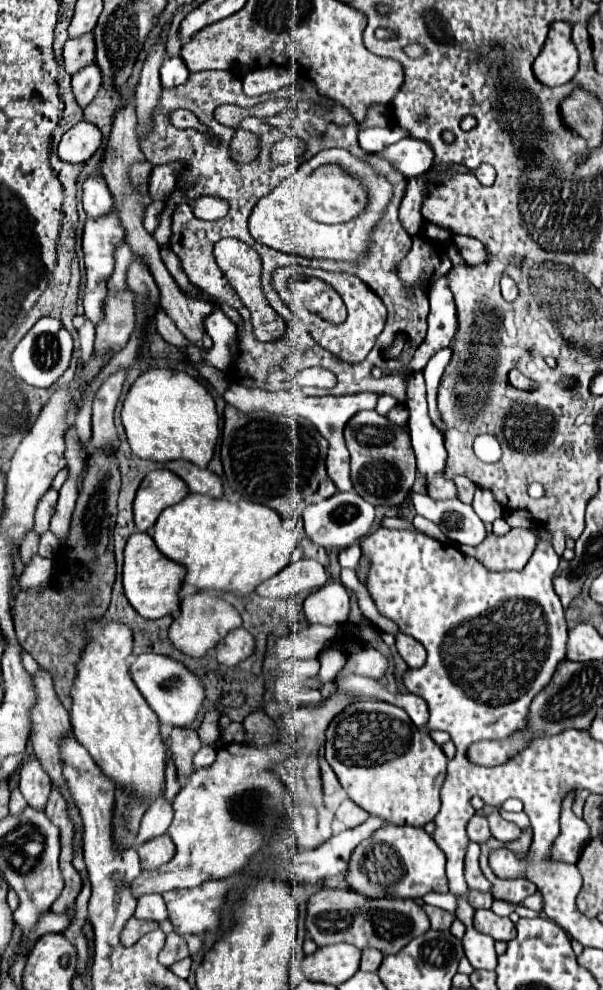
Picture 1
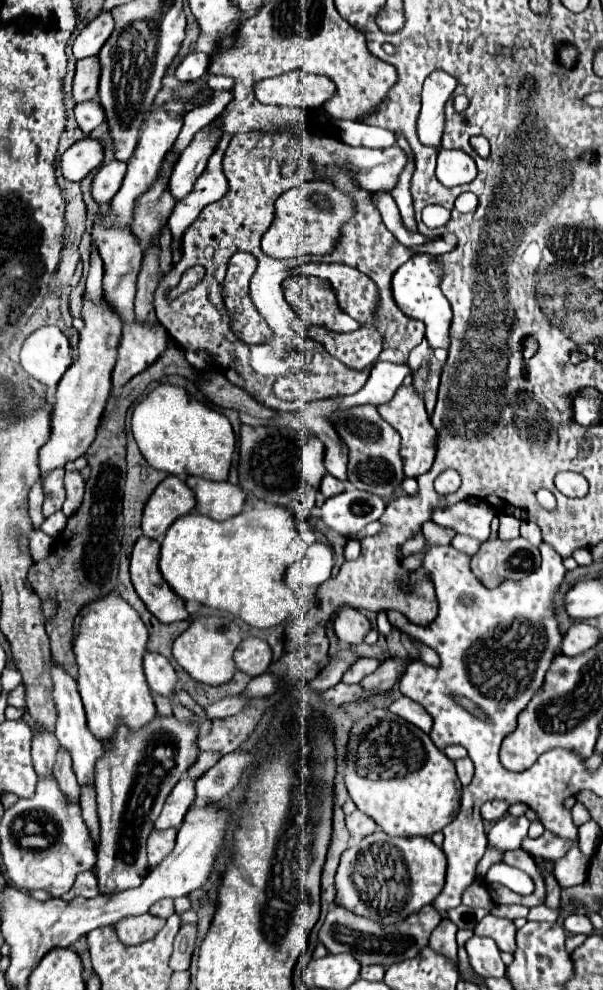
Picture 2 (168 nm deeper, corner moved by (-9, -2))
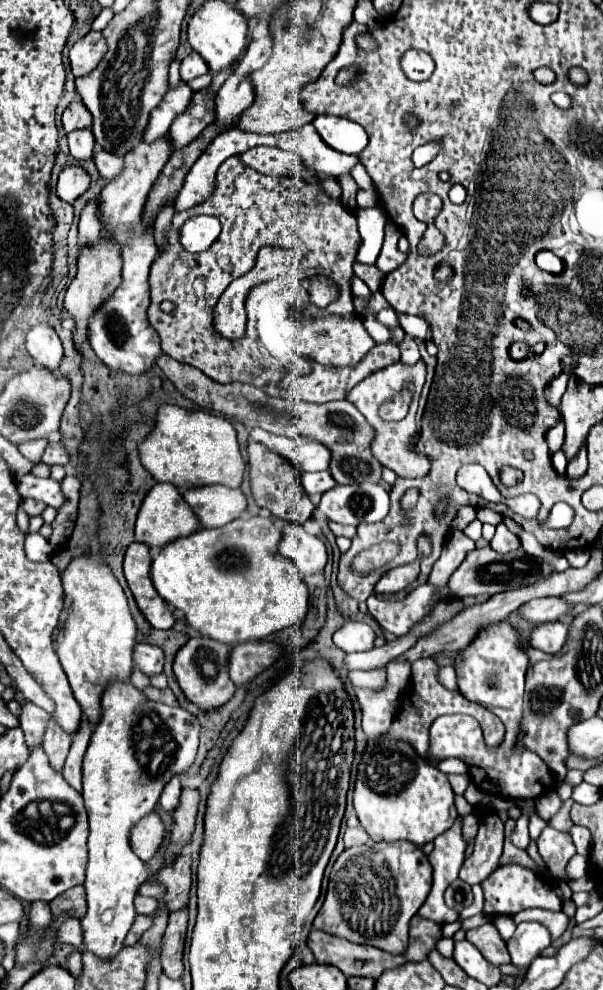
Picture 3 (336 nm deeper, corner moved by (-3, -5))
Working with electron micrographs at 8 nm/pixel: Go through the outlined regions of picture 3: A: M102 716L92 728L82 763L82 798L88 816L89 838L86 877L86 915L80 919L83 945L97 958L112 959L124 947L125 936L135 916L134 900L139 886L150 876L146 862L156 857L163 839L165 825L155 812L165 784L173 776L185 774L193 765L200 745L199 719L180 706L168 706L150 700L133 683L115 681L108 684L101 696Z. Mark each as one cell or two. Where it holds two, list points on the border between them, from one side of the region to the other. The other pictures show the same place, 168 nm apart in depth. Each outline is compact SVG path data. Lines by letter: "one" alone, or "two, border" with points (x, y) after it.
A: two, border (154, 812), (147, 814), (129, 832), (130, 849), (138, 858), (145, 862)

